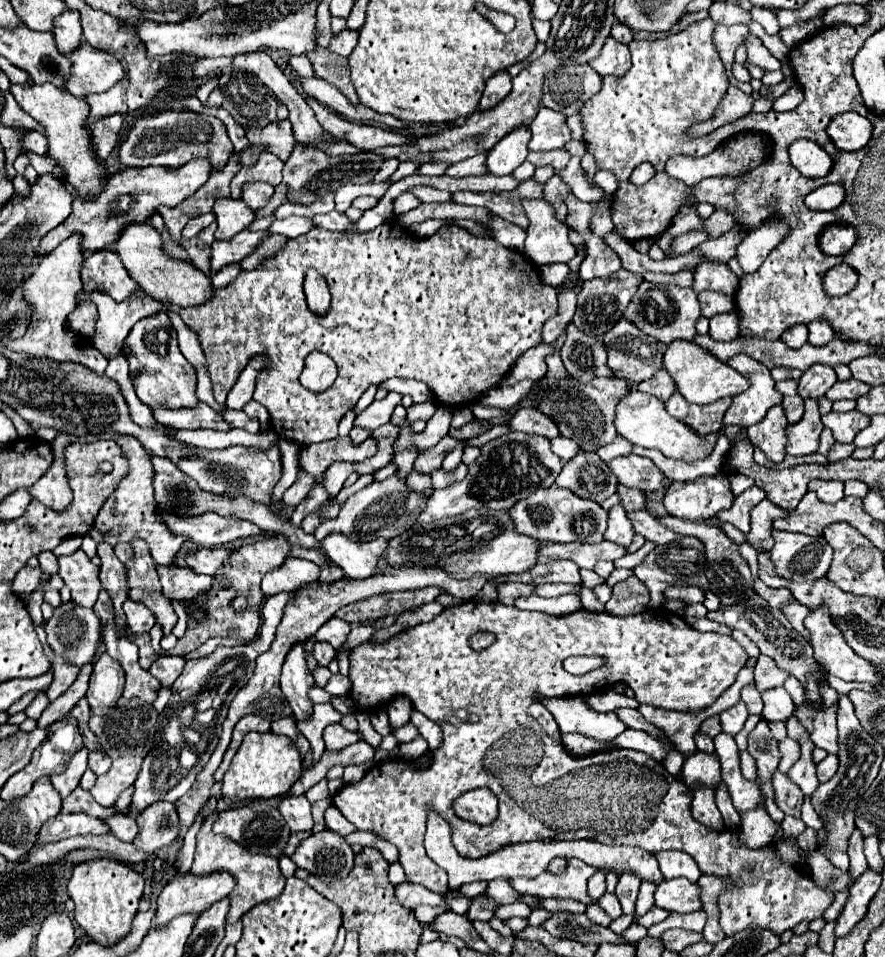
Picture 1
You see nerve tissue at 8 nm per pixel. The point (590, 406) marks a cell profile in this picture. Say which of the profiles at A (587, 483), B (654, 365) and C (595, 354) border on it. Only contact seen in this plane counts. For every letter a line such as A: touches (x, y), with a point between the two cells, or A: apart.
A: touches (587, 451)
B: touches (624, 380)
C: touches (589, 381)

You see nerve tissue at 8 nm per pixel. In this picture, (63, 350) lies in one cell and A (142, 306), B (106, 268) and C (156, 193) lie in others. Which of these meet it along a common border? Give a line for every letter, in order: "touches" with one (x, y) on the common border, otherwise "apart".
A: touches (99, 350)
B: touches (80, 273)
C: touches (63, 241)

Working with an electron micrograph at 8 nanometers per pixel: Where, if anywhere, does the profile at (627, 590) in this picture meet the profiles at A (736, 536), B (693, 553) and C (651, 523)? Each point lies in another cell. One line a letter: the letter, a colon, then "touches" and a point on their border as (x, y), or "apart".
A: apart
B: touches (645, 587)
C: apart

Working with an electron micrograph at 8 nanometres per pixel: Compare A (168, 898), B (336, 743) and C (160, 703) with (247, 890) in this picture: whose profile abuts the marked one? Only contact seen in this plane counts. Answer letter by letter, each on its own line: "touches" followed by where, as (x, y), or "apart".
A: touches (219, 872)
B: apart
C: apart

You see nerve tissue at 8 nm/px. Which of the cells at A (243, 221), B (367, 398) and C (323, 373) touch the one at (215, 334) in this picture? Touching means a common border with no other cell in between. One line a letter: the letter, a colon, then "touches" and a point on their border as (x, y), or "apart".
A: apart
B: touches (363, 392)
C: touches (303, 368)

